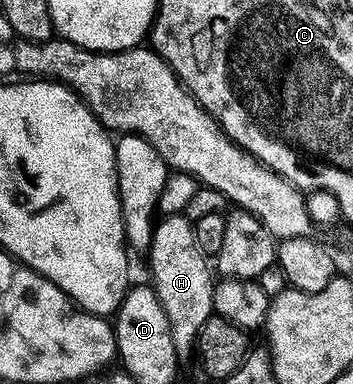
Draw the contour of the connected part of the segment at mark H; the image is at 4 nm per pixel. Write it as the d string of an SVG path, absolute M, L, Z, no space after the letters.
M183 213L176 214L159 223L156 235L152 237L152 281L157 298L169 317L170 332L173 334L174 348L179 357L186 360L194 354L200 341L202 328L214 317L214 292L212 282L213 267L209 259L198 248L196 228Z

